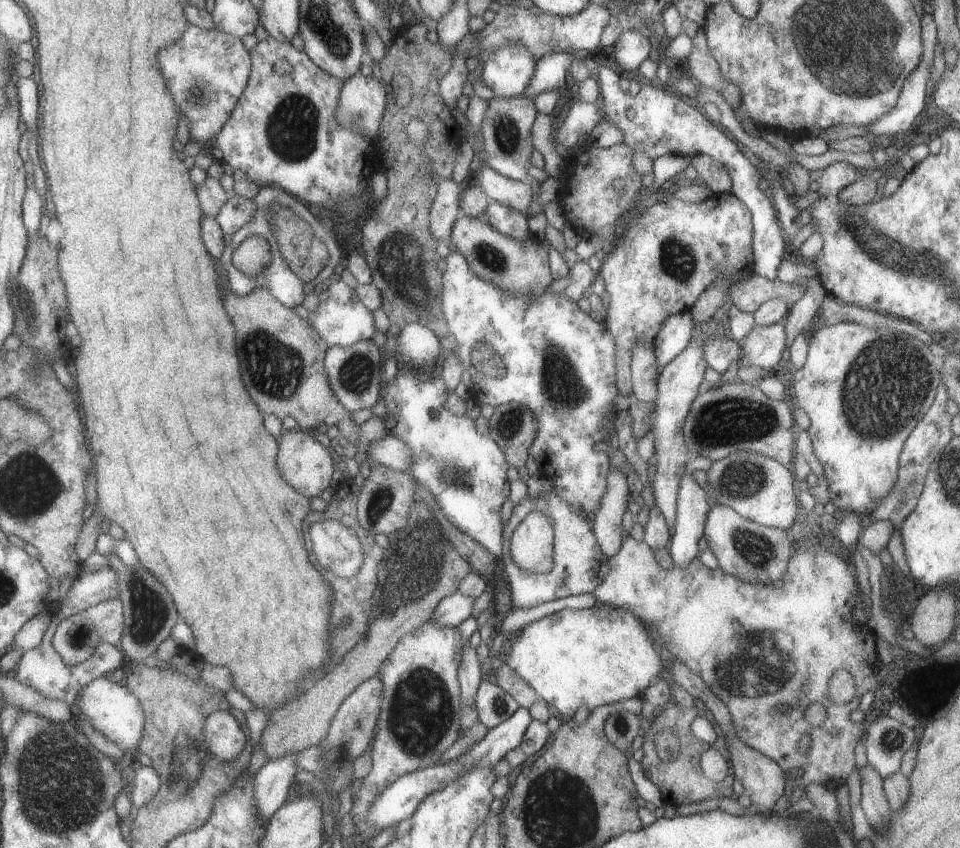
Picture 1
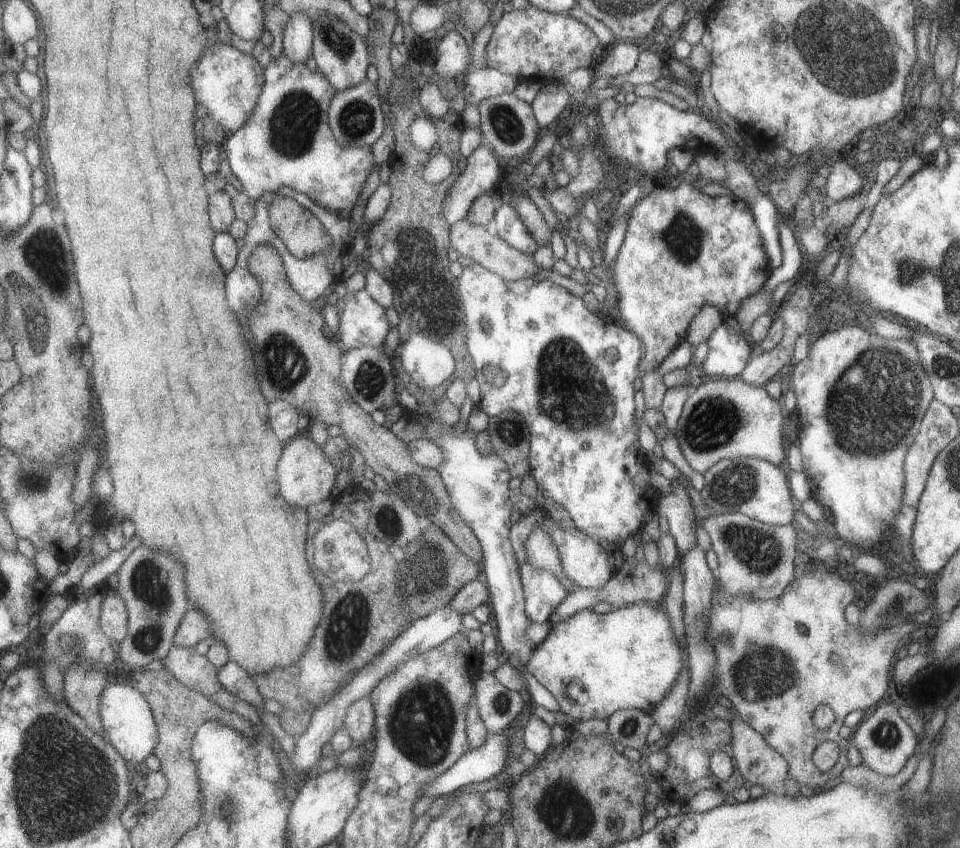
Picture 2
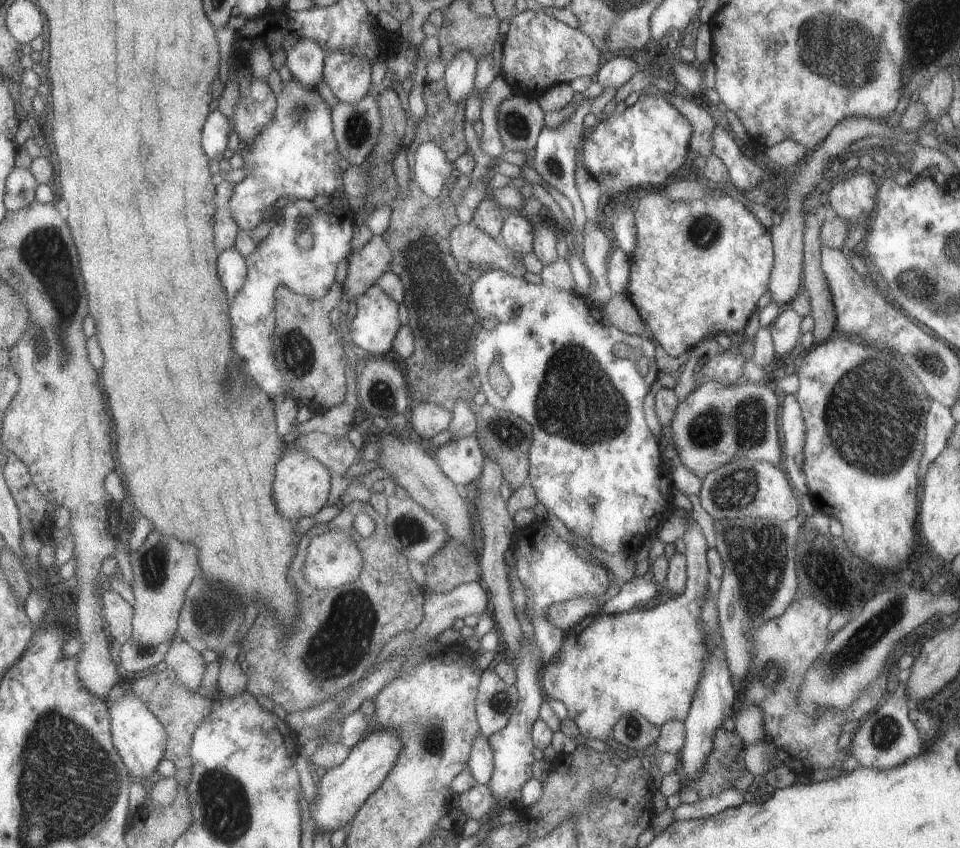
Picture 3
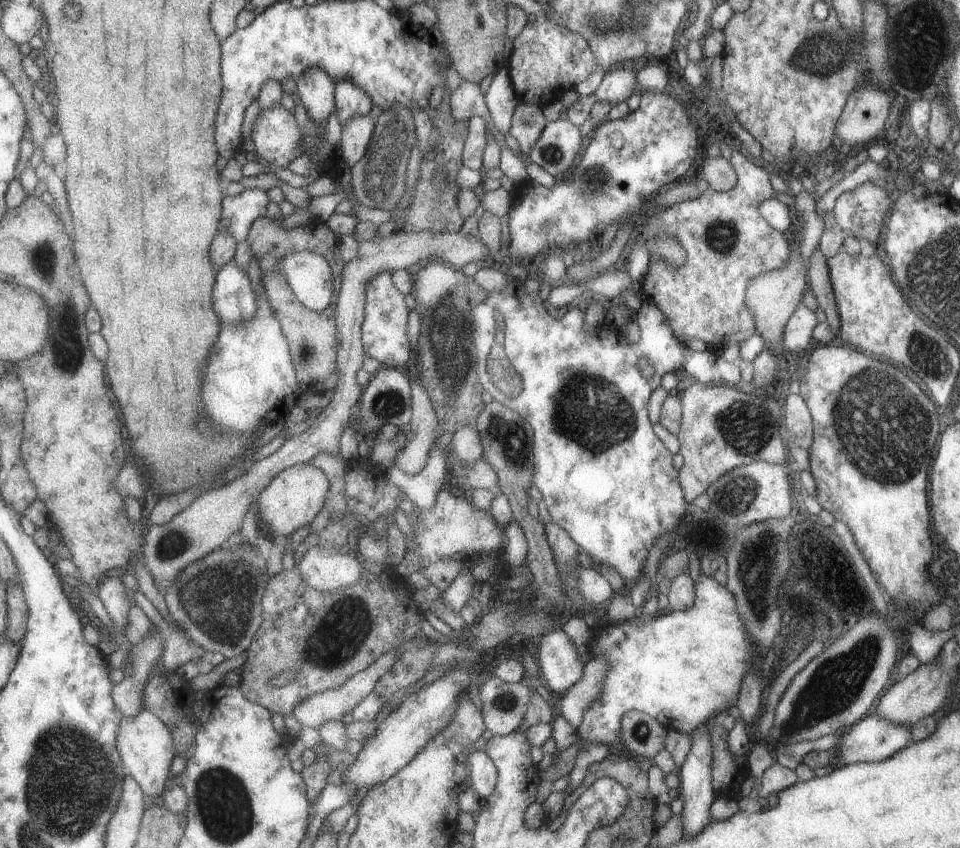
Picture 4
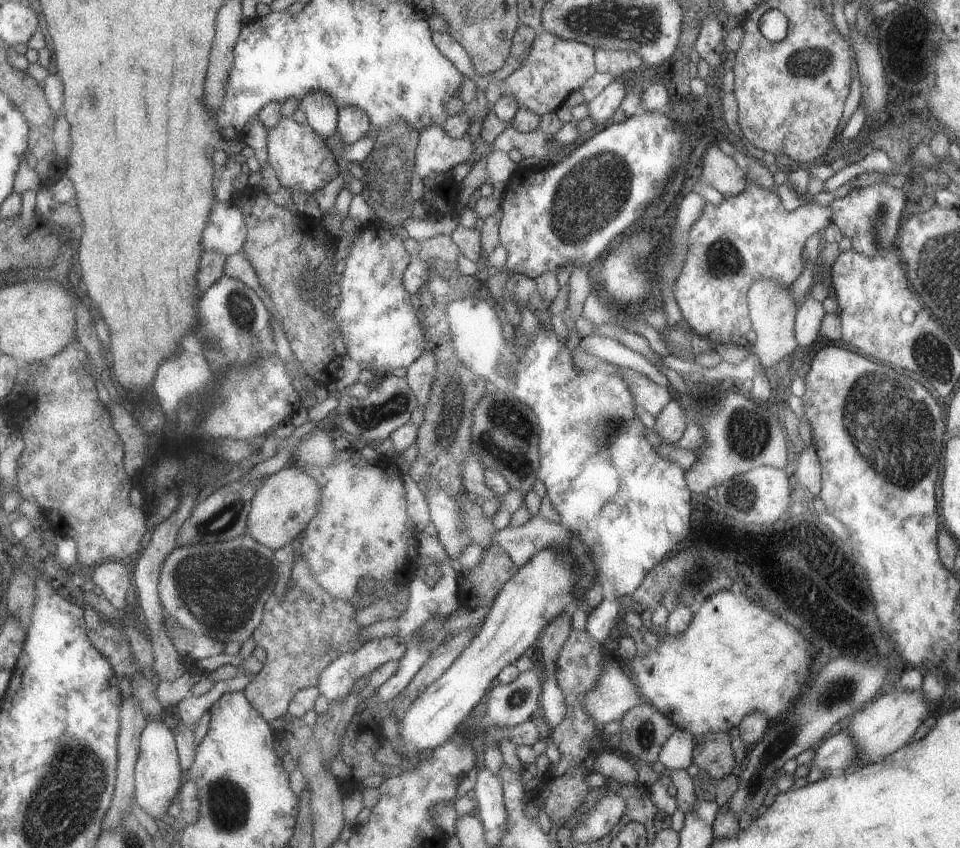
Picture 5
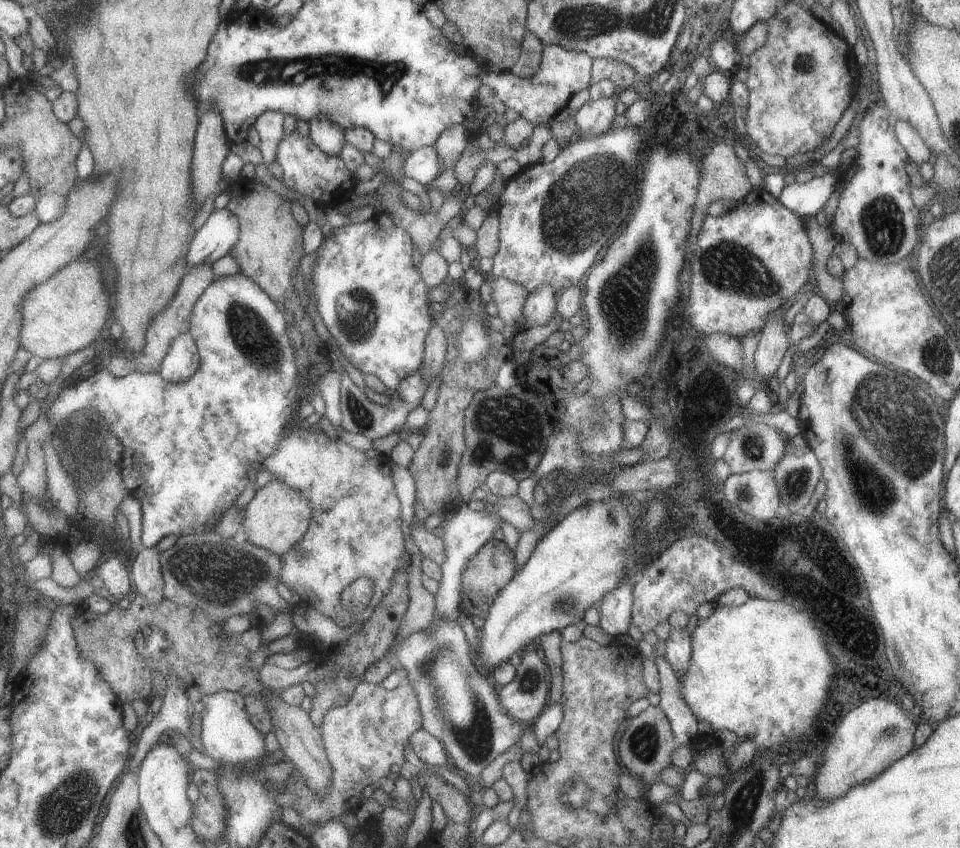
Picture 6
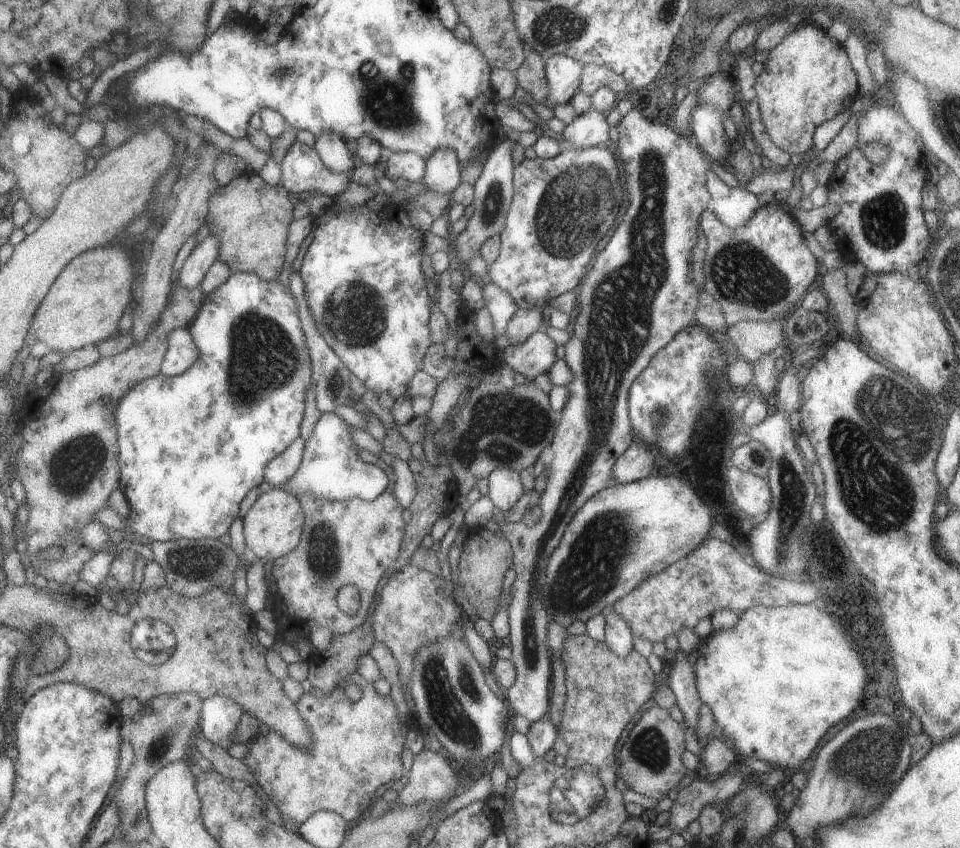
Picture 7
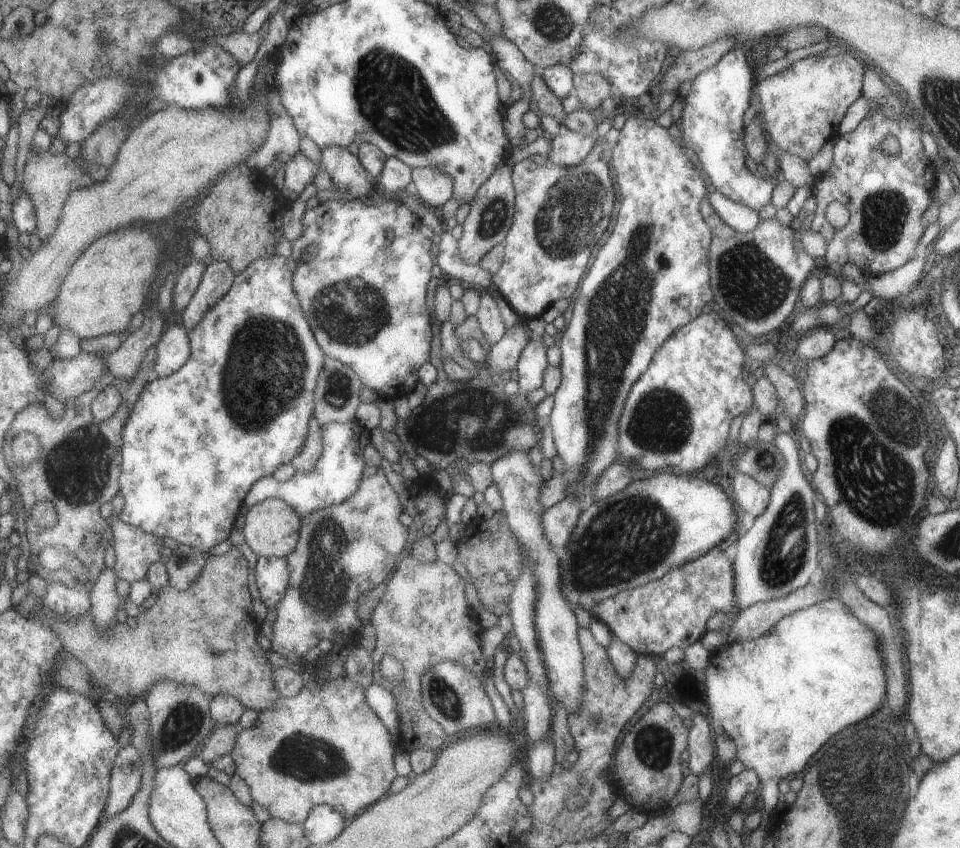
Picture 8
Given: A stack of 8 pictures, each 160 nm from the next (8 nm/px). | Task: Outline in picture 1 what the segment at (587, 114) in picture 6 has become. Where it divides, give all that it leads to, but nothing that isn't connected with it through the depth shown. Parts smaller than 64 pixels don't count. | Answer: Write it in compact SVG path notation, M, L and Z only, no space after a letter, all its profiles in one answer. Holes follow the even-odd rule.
M624 30L613 45L613 58L620 74L633 72L641 61L653 53L654 46L641 36L637 30Z

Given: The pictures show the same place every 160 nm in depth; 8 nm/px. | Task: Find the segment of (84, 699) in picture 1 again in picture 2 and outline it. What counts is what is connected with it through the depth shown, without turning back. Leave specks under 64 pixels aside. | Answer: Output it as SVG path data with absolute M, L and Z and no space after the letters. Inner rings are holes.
M130 682L111 684L103 691L100 713L115 748L135 770L142 771L143 762L154 754L160 741L159 727L150 700Z

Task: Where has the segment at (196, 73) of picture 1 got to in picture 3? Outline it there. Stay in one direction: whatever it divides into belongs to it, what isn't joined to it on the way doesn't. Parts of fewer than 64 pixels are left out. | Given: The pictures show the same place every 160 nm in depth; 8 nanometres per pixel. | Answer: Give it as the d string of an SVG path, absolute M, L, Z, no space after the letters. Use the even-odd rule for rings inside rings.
M251 74L250 78L250 93L245 97L239 97L237 106L233 111L233 126L234 130L239 136L243 147L249 148L255 144L257 137L263 132L265 127L268 127L275 118L278 110L278 94L274 88L267 82L267 79L257 77Z

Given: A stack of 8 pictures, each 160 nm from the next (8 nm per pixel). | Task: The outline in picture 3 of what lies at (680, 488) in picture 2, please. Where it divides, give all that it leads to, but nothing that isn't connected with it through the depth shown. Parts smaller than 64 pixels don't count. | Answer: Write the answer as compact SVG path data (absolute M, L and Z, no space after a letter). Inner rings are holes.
M689 516L689 526L687 532L685 532L682 540L685 544L685 553L683 556L686 560L686 581L684 591L677 597L672 597L667 600L666 603L655 606L650 610L635 610L635 612L627 611L622 613L615 613L608 615L605 613L595 613L593 615L584 616L578 623L570 626L570 629L565 633L564 643L560 652L560 656L557 661L554 661L550 665L542 666L539 671L539 684L544 690L547 699L555 699L564 704L568 717L577 725L579 734L583 740L587 738L598 738L605 741L607 738L612 737L612 728L615 721L623 716L625 713L636 712L639 713L645 720L648 720L651 724L661 726L665 721L669 719L675 719L679 722L684 722L686 719L696 686L704 671L704 665L708 658L708 648L706 647L705 637L702 635L702 624L700 623L700 609L708 591L708 582L711 574L708 572L708 562L706 561L706 550L708 549L707 543L700 532L700 529L696 522L691 522L692 519Z

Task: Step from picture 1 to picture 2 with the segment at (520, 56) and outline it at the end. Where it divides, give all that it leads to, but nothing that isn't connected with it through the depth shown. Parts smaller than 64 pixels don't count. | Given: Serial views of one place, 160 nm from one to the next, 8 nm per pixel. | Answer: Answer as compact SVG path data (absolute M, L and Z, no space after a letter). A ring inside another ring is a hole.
M494 69L469 71L465 75L462 94L467 105L476 107L482 100L495 95L511 93L517 80L511 75L499 73Z

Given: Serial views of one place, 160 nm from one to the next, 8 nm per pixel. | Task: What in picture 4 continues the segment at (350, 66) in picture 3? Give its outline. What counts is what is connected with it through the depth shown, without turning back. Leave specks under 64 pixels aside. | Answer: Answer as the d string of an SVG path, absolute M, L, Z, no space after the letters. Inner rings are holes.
M341 79L336 84L336 103L338 117L343 125L357 115L369 115L374 105L369 93L349 79Z

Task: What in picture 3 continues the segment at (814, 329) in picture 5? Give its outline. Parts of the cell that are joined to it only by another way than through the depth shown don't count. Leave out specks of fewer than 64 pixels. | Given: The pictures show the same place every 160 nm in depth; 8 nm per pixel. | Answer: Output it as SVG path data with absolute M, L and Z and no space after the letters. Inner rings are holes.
M790 306L781 308L770 324L770 335L777 356L793 356L799 349L800 317Z

